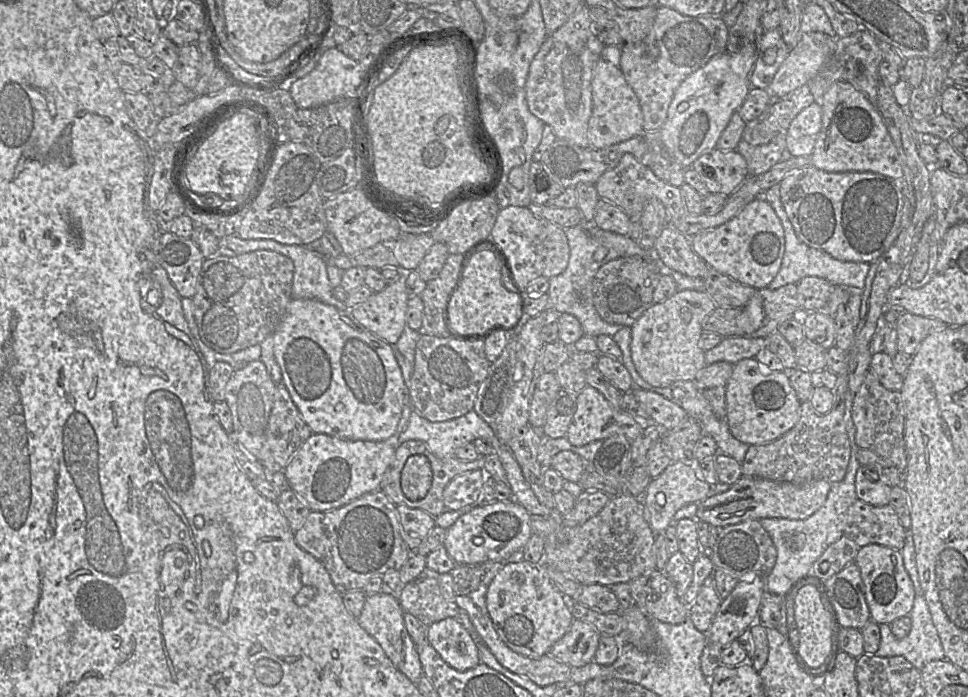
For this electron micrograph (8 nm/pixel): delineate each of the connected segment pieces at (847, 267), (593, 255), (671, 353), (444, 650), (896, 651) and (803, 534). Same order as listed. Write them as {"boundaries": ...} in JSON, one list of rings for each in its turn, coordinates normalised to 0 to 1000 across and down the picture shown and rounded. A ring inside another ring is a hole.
{"boundaries":[[[[805,267],[795,270],[784,284],[789,286],[799,298],[808,321],[811,339],[811,363],[808,379],[805,390],[792,412],[793,415],[802,416],[814,407],[823,407],[832,397],[850,399],[863,410],[878,410],[885,415],[893,415],[895,397],[899,385],[898,377],[868,374],[849,359],[836,354],[827,347],[821,337],[819,326],[809,298]]],[[[604,319],[600,324],[582,327],[587,344],[588,356],[589,356],[589,370],[586,385],[583,390],[575,396],[571,396],[567,399],[567,416],[565,423],[567,426],[568,442],[575,451],[589,451],[597,458],[600,465],[602,473],[602,482],[596,488],[591,496],[593,502],[599,505],[608,505],[614,508],[619,508],[618,496],[615,484],[619,481],[628,481],[633,482],[642,469],[640,466],[630,465],[624,461],[617,445],[613,438],[613,428],[611,435],[605,435],[603,432],[603,415],[605,413],[606,406],[613,406],[613,400],[618,386],[625,377],[642,370],[642,369],[650,369],[650,367],[661,367],[667,374],[676,374],[680,385],[690,386],[689,382],[683,374],[679,363],[676,357],[665,357],[663,356],[656,344],[652,343],[648,337],[640,337],[634,333],[622,330],[618,327],[613,319]]],[[[701,416],[689,430],[675,436],[651,469],[652,515],[660,538],[676,555],[687,555],[698,547],[717,547],[728,527],[728,504],[722,496],[726,459],[741,442],[728,418]]],[[[469,885],[443,897],[441,918],[455,943],[471,961],[488,960],[496,951],[493,924]]],[[[940,759],[936,760],[936,773],[931,788],[933,808],[937,818],[945,845],[945,859],[943,871],[939,879],[942,897],[939,910],[933,915],[927,915],[920,907],[919,895],[908,895],[910,907],[910,918],[907,933],[903,937],[909,943],[932,941],[937,945],[947,960],[951,961],[958,951],[965,947],[975,947],[976,938],[970,915],[968,902],[964,894],[962,879],[954,855],[954,845],[950,839],[948,821],[945,806],[945,788],[943,770]]],[[[873,587],[872,601],[879,640],[879,653],[873,684],[858,694],[851,723],[838,740],[832,745],[816,746],[811,743],[783,745],[794,765],[803,788],[803,802],[799,816],[789,829],[790,846],[804,854],[814,854],[822,836],[835,825],[841,806],[850,795],[856,782],[872,768],[876,729],[884,719],[883,684],[888,664],[884,657],[885,638],[882,627],[882,607],[879,590]]]]}

